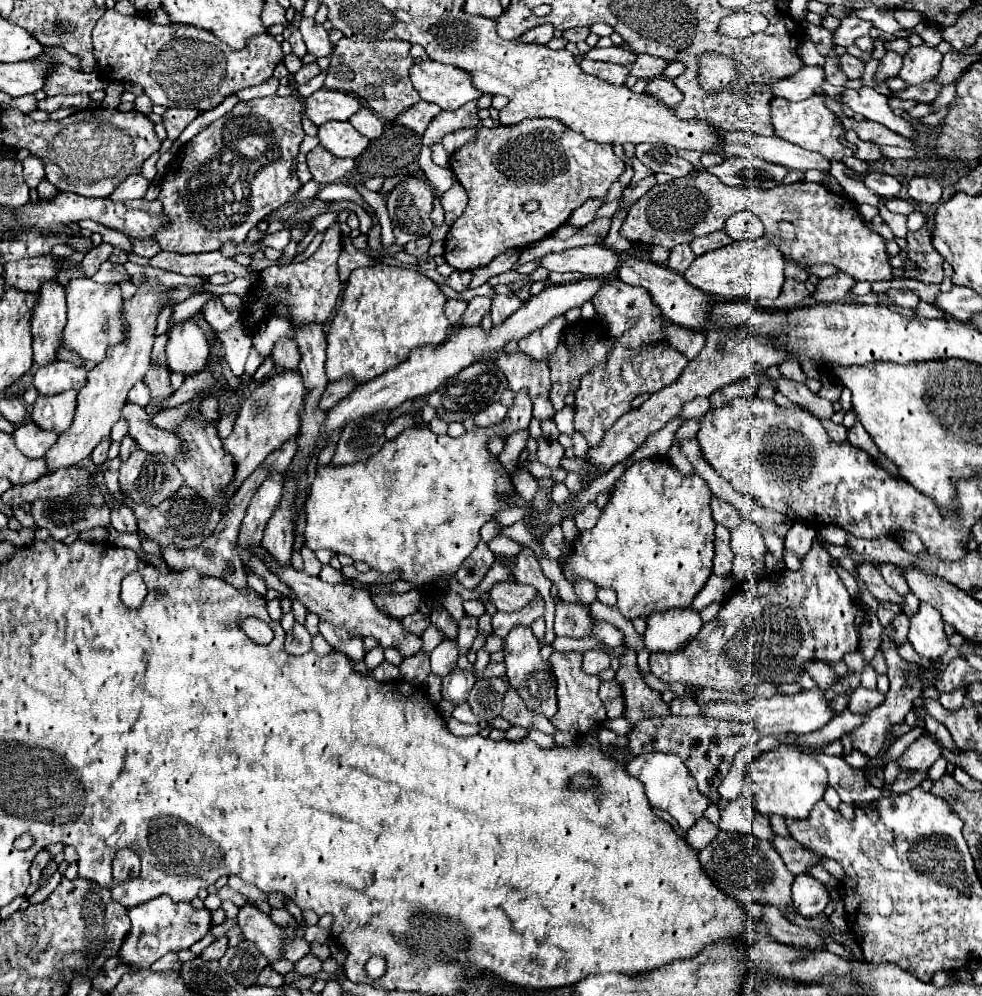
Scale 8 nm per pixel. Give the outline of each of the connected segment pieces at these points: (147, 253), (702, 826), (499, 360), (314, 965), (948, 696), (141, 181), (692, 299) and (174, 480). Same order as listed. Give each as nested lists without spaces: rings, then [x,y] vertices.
[[[129,237],[129,240],[133,243],[133,251],[141,257],[150,259],[161,251],[160,246],[154,239],[139,241],[138,239],[131,239]]]
[[[699,819],[689,831],[687,831],[687,837],[685,837],[685,841],[693,847],[693,849],[701,849],[701,847],[705,847],[715,835],[717,835],[717,825],[713,825],[709,819]]]
[[[523,351],[517,353],[497,353],[495,365],[505,373],[507,383],[513,391],[529,389],[529,397],[533,401],[533,417],[547,419],[555,415],[553,405],[549,403],[551,379],[547,371],[547,359],[539,359],[539,363],[531,363]]]
[[[309,953],[309,955],[305,955],[301,961],[297,961],[295,963],[295,971],[299,973],[299,975],[315,975],[317,971],[321,969],[321,959],[317,959],[313,953]]]
[[[957,687],[957,689],[951,691],[951,693],[943,693],[943,695],[939,697],[939,703],[941,703],[943,707],[947,707],[947,709],[959,709],[961,703],[963,703],[963,697],[965,697],[965,687]]]
[[[139,173],[139,175],[129,175],[113,193],[111,199],[135,199],[135,197],[143,197],[149,189],[149,181]]]
[[[625,255],[621,265],[619,265],[617,277],[621,281],[629,283],[629,285],[639,285],[639,287],[647,289],[653,303],[661,309],[665,319],[669,319],[673,323],[679,323],[683,327],[689,327],[689,329],[703,329],[705,327],[707,305],[713,299],[707,293],[703,293],[703,291],[691,287],[689,283],[685,283],[685,279],[681,275],[673,273],[671,269],[661,267],[661,265],[653,265],[649,259],[641,259],[641,257],[635,257],[635,255]]]
[[[137,449],[121,463],[119,485],[127,499],[155,507],[155,503],[171,497],[183,485],[183,475],[167,457]]]

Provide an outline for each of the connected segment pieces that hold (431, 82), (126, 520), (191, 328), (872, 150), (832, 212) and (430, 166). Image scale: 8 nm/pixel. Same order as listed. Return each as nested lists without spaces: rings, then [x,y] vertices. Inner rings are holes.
[[[431,59],[421,61],[411,69],[411,83],[423,101],[449,111],[463,107],[469,101],[477,101],[483,95],[473,87],[467,71],[459,71],[457,67],[435,63]]]
[[[111,503],[111,525],[121,533],[135,531],[137,523],[135,523],[135,517],[131,515],[131,507],[123,505],[121,509],[113,509],[113,503]]]
[[[185,321],[169,331],[167,343],[167,363],[169,369],[183,375],[195,375],[203,371],[209,361],[209,343],[195,327],[195,323]]]
[[[848,130],[845,134],[848,135],[848,142],[856,145],[857,151],[855,156],[859,159],[867,159],[867,161],[885,161],[887,157],[881,153],[881,147],[873,141],[862,141],[858,138],[854,130]]]
[[[699,171],[697,175],[687,175],[653,185],[629,209],[619,235],[631,243],[661,245],[665,249],[673,249],[675,245],[691,243],[695,237],[723,229],[725,219],[743,209],[749,209],[763,221],[765,235],[769,239],[775,239],[787,259],[797,259],[803,265],[831,263],[843,273],[851,275],[855,281],[893,279],[885,239],[865,225],[859,209],[855,207],[855,201],[831,193],[827,187],[809,181],[759,191],[755,187],[727,187],[709,171]],[[781,219],[787,219],[795,225],[797,237],[793,243],[779,241],[777,223]]]
[[[422,146],[419,153],[419,166],[438,195],[442,195],[451,188],[456,179],[450,168],[436,165],[431,155],[431,149]]]

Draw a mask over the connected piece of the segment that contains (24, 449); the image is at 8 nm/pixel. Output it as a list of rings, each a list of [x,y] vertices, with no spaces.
[[[33,421],[21,423],[11,435],[17,443],[17,449],[27,457],[43,457],[47,449],[57,441],[55,433],[39,429]]]

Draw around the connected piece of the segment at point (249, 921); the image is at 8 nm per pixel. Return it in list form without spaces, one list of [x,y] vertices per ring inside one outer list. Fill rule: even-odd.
[[[253,905],[241,907],[239,927],[243,931],[243,937],[255,943],[255,947],[259,947],[259,951],[263,951],[263,955],[269,957],[269,961],[281,959],[281,939],[283,937],[289,937],[289,939],[295,937],[291,927],[279,931],[279,925],[275,925],[269,919],[269,915],[265,915]]]

